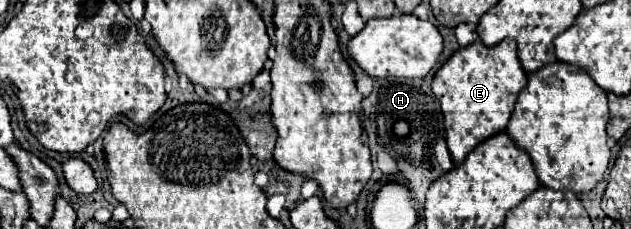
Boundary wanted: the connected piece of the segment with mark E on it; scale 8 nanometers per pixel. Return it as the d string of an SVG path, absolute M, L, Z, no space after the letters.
M477 39L455 51L439 67L431 87L445 115L445 139L455 165L459 165L477 143L507 129L515 99L525 85L527 73L521 69L517 43L513 39L503 39L495 47L487 47Z

